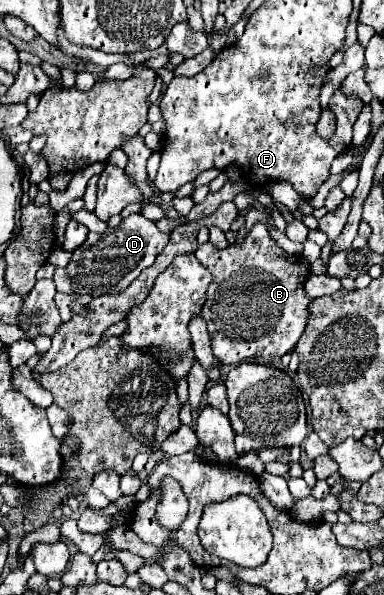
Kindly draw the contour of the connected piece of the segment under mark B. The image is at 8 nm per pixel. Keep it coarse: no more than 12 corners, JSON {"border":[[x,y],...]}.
{"border":[[256,223],[198,245],[214,355],[274,365],[314,301],[310,263]]}

